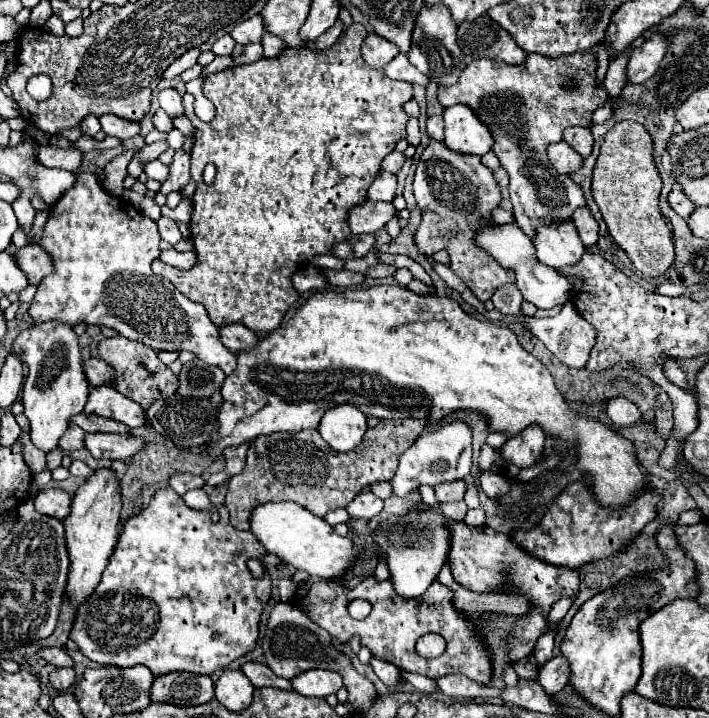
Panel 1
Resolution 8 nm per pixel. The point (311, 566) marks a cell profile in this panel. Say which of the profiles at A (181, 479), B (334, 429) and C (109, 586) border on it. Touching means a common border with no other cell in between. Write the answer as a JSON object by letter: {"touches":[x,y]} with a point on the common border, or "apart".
{"A":"apart","B":"apart","C":{"touches":[257,541]}}

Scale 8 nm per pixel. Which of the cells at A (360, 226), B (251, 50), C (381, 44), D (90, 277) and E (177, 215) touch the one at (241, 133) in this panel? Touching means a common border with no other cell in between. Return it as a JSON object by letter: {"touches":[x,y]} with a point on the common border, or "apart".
{"A":{"touches":[349,211]},"B":{"touches":[249,63]},"C":{"touches":[363,59]},"D":{"touches":[182,292]},"E":{"touches":[192,210]}}

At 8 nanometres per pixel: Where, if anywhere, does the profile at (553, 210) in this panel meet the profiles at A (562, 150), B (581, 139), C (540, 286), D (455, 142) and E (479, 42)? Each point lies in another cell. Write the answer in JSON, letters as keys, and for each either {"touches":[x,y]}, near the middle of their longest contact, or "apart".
{"A":{"touches":[549,159]},"B":{"touches":[573,125]},"C":{"touches":[523,231]},"D":{"touches":[478,117]},"E":{"touches":[502,60]}}

